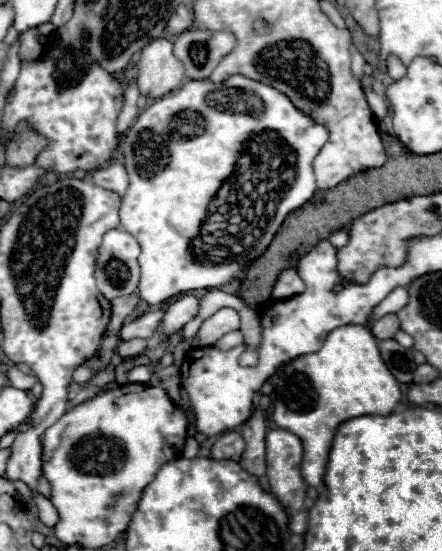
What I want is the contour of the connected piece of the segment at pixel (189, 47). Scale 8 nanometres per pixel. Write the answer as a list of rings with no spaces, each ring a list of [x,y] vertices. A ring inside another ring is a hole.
[[[187,30],[173,42],[173,54],[185,66],[185,76],[191,80],[207,80],[215,66],[235,46],[235,36],[229,32]]]

